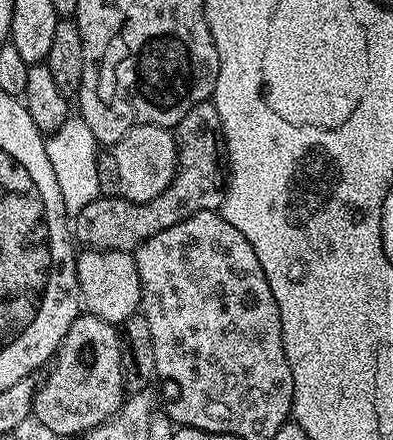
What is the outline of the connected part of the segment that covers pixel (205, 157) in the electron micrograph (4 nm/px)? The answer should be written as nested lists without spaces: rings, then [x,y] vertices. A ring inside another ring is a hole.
[[[212,100],[191,107],[191,111],[187,111],[187,115],[183,115],[183,119],[175,127],[175,136],[177,173],[167,191],[147,203],[128,201],[120,195],[102,195],[87,203],[87,207],[83,207],[83,211],[75,215],[75,237],[78,242],[82,241],[82,246],[90,249],[133,251],[138,245],[151,239],[151,235],[159,235],[159,231],[175,227],[175,223],[185,221],[191,215],[220,210],[225,198],[227,173],[223,168],[221,120]]]

